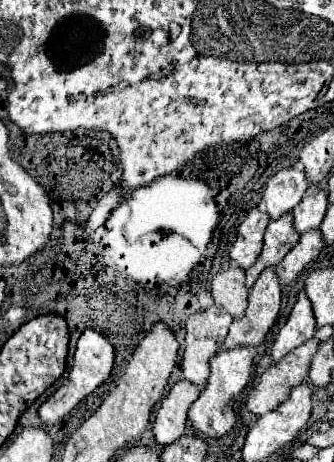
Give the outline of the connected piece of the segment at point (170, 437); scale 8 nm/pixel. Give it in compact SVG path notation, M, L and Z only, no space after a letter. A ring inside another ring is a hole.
M180 380L174 384L174 388L168 392L168 396L162 400L160 408L156 410L156 422L154 422L154 436L156 442L162 446L170 446L176 440L180 440L186 432L186 414L192 402L196 402L200 388L192 386L192 382Z

